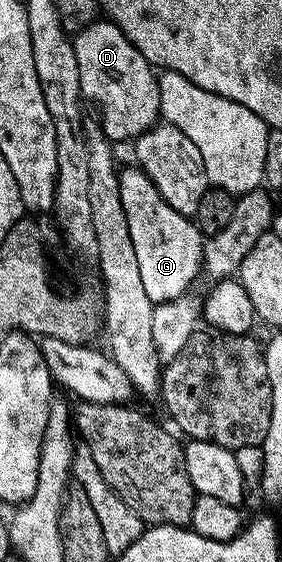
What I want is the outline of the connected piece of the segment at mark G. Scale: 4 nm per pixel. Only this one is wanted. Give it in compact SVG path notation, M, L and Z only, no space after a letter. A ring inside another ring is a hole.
M136 165L122 166L119 174L119 197L123 197L123 213L127 213L127 229L131 229L131 242L135 244L135 257L139 260L139 273L143 276L143 289L156 305L186 294L189 282L203 267L203 236L196 224L180 215L155 189L151 177Z

